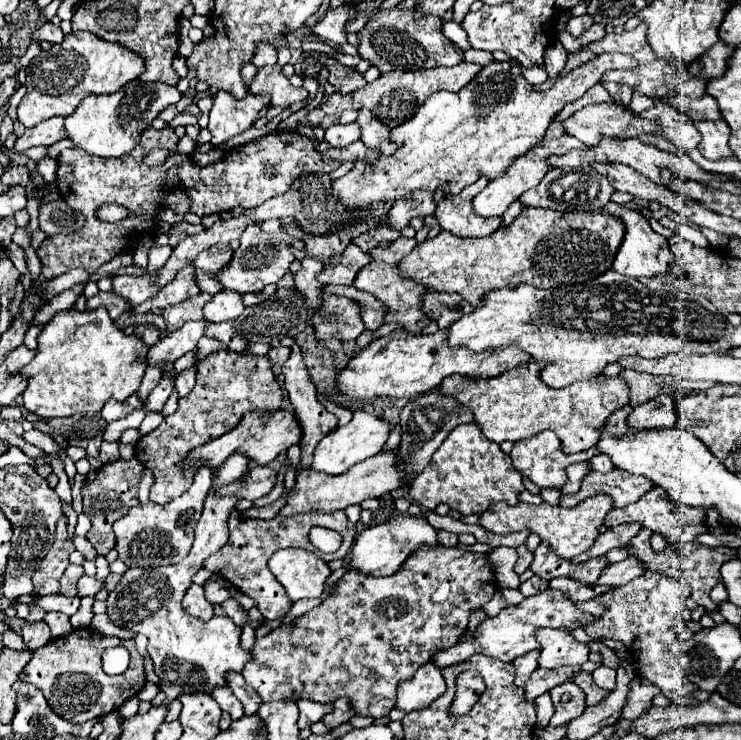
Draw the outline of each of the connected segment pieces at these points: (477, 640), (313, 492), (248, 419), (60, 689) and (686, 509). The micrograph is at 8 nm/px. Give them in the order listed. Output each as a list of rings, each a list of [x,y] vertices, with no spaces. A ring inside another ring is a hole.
[[[547,588],[545,592],[539,592],[531,598],[525,598],[521,604],[515,606],[507,606],[503,608],[497,616],[493,618],[485,618],[479,626],[477,626],[477,634],[475,632],[465,632],[457,644],[453,644],[451,648],[445,650],[437,650],[431,658],[431,662],[437,668],[447,668],[447,666],[455,666],[459,662],[465,662],[467,658],[471,658],[473,654],[481,652],[487,654],[491,658],[499,658],[501,662],[513,662],[517,656],[523,656],[537,646],[537,640],[533,638],[535,630],[541,626],[551,626],[551,628],[579,628],[585,622],[589,622],[589,618],[585,618],[585,614],[581,614],[575,604],[561,592]]]
[[[381,452],[375,458],[359,462],[357,466],[353,466],[353,470],[339,476],[317,474],[315,470],[299,470],[295,486],[287,492],[287,504],[279,510],[279,516],[295,516],[311,510],[335,512],[347,508],[349,504],[361,504],[367,498],[381,498],[399,486],[401,472],[397,470],[395,452]]]
[[[277,410],[273,414],[245,414],[245,418],[237,424],[237,428],[233,428],[229,434],[225,434],[225,436],[209,442],[209,444],[199,446],[197,450],[193,450],[185,458],[181,468],[183,468],[183,472],[191,472],[199,464],[199,466],[211,468],[211,472],[217,472],[225,464],[225,460],[235,452],[247,456],[249,460],[257,462],[259,466],[267,466],[281,452],[285,452],[293,444],[299,444],[299,440],[301,440],[301,428],[299,428],[295,416],[291,412],[287,412],[287,410]]]
[[[81,628],[35,650],[33,658],[21,672],[21,680],[27,684],[35,684],[45,694],[45,700],[55,714],[73,724],[83,724],[117,710],[127,698],[133,698],[145,684],[145,672],[143,658],[137,652],[133,640],[119,640],[113,636],[91,632],[89,628]],[[109,646],[127,646],[127,650],[131,652],[131,664],[121,676],[109,676],[101,668],[103,652]]]
[[[653,486],[635,504],[629,504],[625,508],[613,508],[605,516],[605,526],[617,526],[617,524],[625,524],[625,522],[639,522],[641,526],[653,530],[655,534],[661,534],[669,546],[679,544],[679,542],[691,542],[691,540],[695,540],[695,536],[705,532],[703,514],[699,512],[699,508],[691,508],[691,506],[683,506],[679,502],[673,502],[665,494],[665,490],[661,490],[659,486]]]

